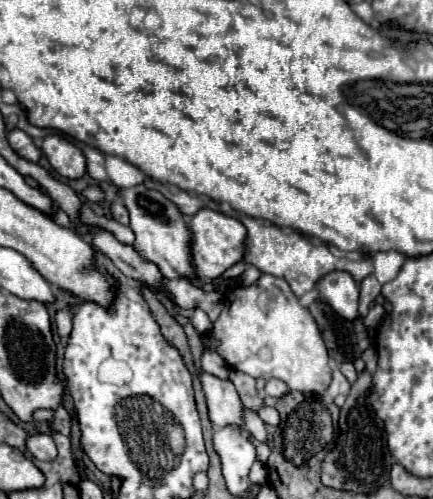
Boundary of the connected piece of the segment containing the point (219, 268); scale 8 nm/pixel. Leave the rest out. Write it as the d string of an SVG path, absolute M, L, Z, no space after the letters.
M202 208L196 212L196 216L190 222L192 230L192 256L196 274L202 280L214 280L220 278L228 268L232 268L236 262L244 260L246 254L246 226L230 216L224 216L220 212L214 212L210 208Z

